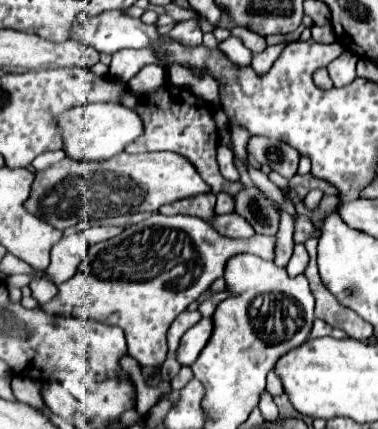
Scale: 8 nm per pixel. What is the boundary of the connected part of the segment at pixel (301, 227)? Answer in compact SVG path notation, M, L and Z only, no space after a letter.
M297 213L297 216L294 218L294 224L295 236L293 236L293 240L295 240L295 242L305 242L311 234L319 236L317 228L311 224L310 219L305 215Z

